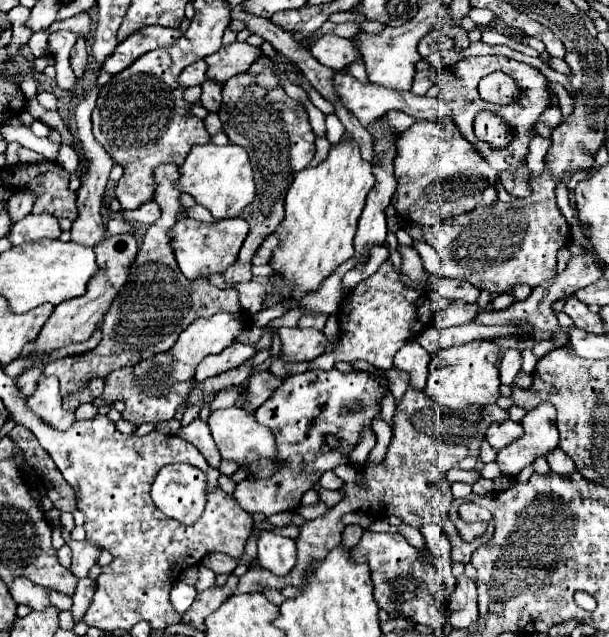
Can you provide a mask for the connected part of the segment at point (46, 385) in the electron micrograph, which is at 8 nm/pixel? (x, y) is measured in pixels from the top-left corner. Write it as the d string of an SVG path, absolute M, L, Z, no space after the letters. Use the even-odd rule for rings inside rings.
M52 376L40 378L36 392L30 396L26 404L42 422L54 426L60 432L66 432L74 422L74 412L64 412L62 408L60 388L56 380L52 380Z

